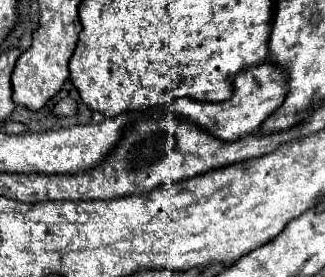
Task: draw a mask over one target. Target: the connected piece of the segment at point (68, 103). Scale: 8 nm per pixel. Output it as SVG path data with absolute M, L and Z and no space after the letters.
M65 97L65 99L61 99L55 107L53 107L53 111L51 111L55 117L67 117L67 115L75 115L77 113L77 101L75 99L71 99L71 97Z

